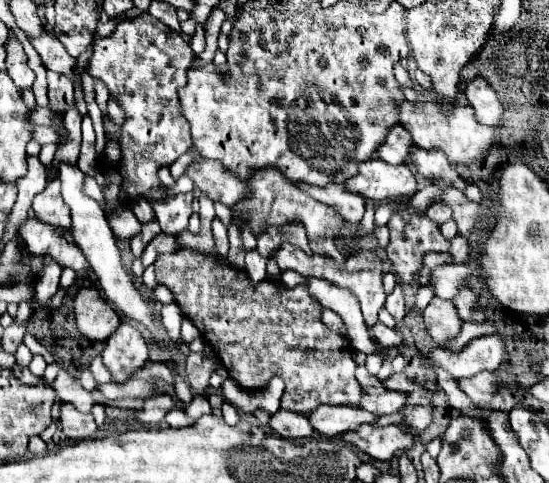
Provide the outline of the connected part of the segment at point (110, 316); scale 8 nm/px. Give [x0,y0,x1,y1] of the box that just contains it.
[74,289,120,341]

